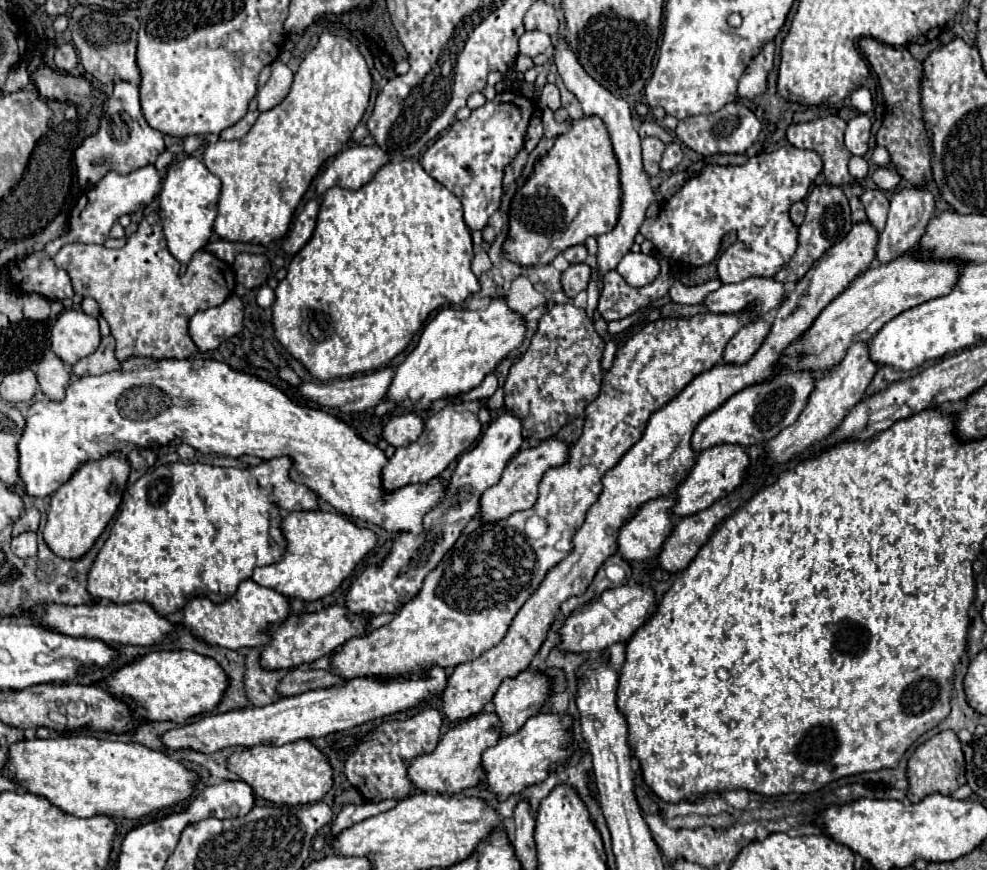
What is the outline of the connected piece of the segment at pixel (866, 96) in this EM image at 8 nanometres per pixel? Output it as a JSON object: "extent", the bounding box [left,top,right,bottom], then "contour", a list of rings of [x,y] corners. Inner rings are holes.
{"extent":[851,87,873,113],"contour":[[[861,87],[861,89],[853,91],[853,95],[851,95],[851,103],[853,103],[853,107],[855,107],[855,109],[859,109],[861,113],[867,113],[867,111],[871,111],[871,109],[873,109],[871,93],[869,93],[869,89],[865,89],[865,87]]]}

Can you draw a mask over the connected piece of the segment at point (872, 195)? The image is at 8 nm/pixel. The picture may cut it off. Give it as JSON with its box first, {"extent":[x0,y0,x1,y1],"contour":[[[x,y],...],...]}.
{"extent":[859,189,889,233],"contour":[[[869,189],[859,199],[861,199],[863,207],[865,207],[869,223],[877,229],[877,233],[881,233],[883,227],[885,227],[887,211],[889,211],[889,199],[879,189]]]}

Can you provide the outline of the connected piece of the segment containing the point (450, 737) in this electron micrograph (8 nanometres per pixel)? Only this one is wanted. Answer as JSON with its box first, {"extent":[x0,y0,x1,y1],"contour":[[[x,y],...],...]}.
{"extent":[409,713,499,793],"contour":[[[479,713],[453,729],[449,729],[433,753],[425,753],[415,757],[409,763],[409,779],[421,791],[435,793],[459,793],[463,789],[475,787],[483,779],[481,769],[481,753],[499,741],[499,719],[495,713]]]}

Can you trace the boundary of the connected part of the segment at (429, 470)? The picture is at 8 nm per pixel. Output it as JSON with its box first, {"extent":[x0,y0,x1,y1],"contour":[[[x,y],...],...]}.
{"extent":[381,401,483,493],"contour":[[[467,401],[461,405],[447,405],[443,411],[431,415],[425,423],[421,437],[407,447],[399,447],[395,451],[395,455],[389,459],[389,463],[383,467],[383,471],[381,471],[383,491],[391,493],[405,485],[427,483],[427,481],[439,477],[455,457],[465,453],[479,439],[481,423],[479,423],[477,413],[481,407],[483,405],[479,401]]]}

